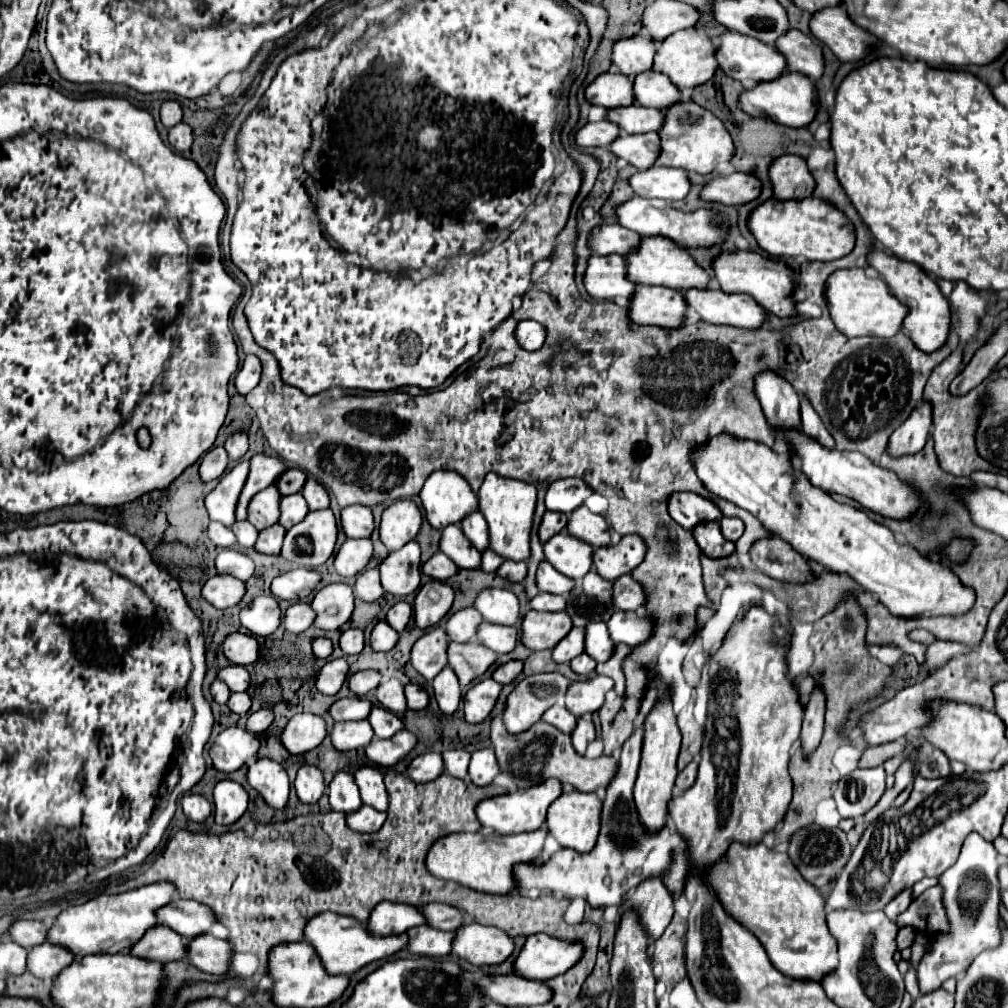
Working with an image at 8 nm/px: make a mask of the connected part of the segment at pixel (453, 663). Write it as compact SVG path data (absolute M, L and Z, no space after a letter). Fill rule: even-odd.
M451 642L449 644L449 666L457 674L461 686L469 686L475 678L487 672L487 668L499 658L497 652L489 650L479 642Z

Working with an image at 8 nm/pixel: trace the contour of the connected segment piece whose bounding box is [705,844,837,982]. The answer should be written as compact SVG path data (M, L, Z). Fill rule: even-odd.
M731 844L727 856L719 862L719 866L715 864L709 872L711 874L705 874L707 882L711 882L711 886L715 888L725 910L759 938L759 942L767 950L769 960L779 972L795 980L821 982L827 974L831 974L837 968L837 942L829 934L829 928L825 922L825 900L819 894L819 890L811 886L799 874L799 870L795 870L787 854L769 850L763 844L753 844L753 846Z

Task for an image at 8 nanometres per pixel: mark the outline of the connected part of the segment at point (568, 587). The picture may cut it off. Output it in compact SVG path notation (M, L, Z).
M543 562L537 570L537 588L549 594L567 594L571 592L575 582L563 574L559 574L549 562Z

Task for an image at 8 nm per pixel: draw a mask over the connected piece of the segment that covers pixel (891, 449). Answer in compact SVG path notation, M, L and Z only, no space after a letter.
M921 402L911 416L891 434L887 442L887 454L893 458L907 456L907 454L917 454L931 432L931 404Z

